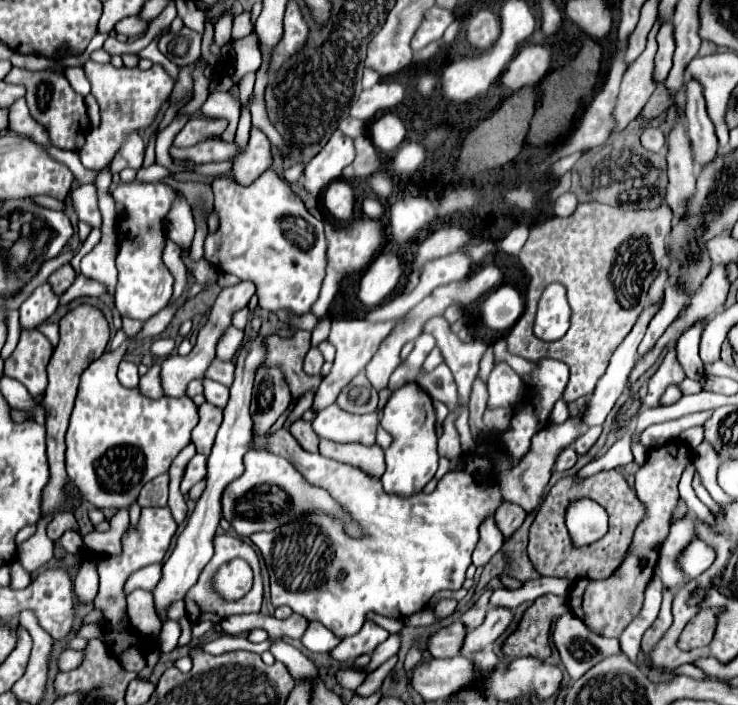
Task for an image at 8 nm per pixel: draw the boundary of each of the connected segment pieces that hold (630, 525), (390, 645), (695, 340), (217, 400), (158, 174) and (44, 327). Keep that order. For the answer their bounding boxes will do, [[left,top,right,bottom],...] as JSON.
[[529,469,647,581],[365,635,399,673],[677,321,707,379],[203,379,229,407],[136,163,170,182],[37,321,59,347]]

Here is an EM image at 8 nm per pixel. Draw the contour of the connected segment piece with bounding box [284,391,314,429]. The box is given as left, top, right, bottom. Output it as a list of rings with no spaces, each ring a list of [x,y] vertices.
[[[308,391],[298,399],[296,406],[294,407],[293,411],[284,424],[284,427],[286,429],[288,429],[290,425],[297,419],[300,419],[305,411],[310,409],[313,403],[313,397],[314,394],[311,391]]]

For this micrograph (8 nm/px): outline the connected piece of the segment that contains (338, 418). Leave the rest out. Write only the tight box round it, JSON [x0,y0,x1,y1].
[313,403,379,445]

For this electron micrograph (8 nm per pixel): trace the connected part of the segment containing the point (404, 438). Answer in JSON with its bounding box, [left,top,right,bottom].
[381,383,437,497]

